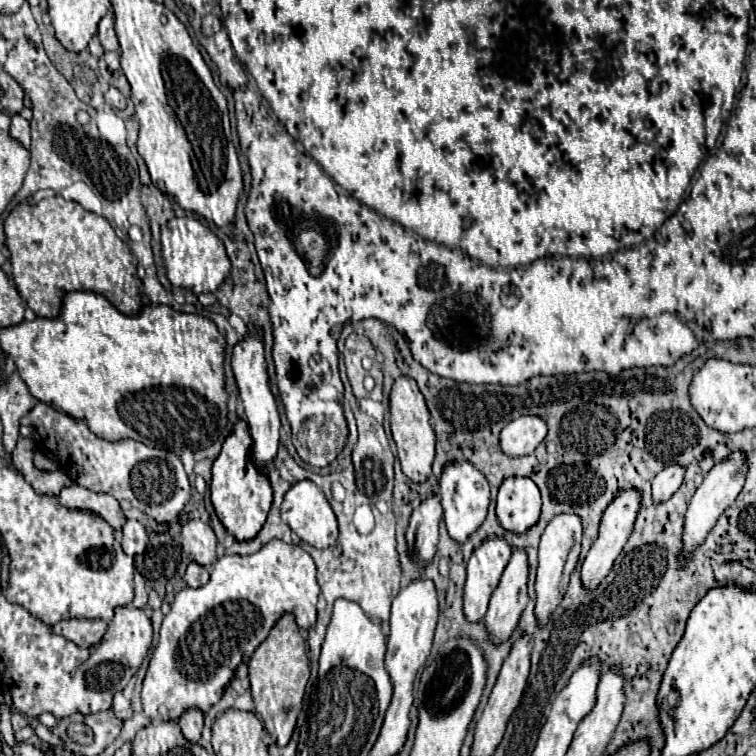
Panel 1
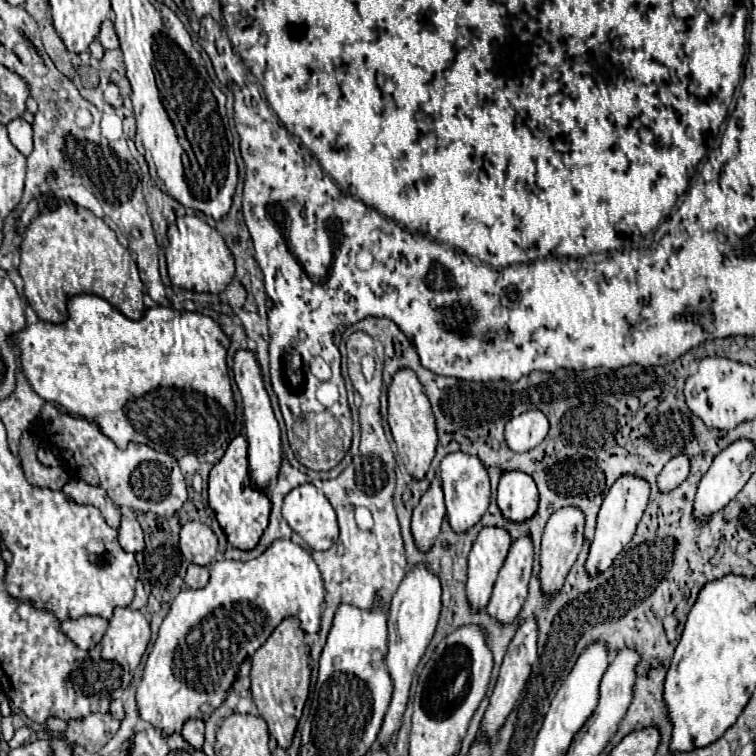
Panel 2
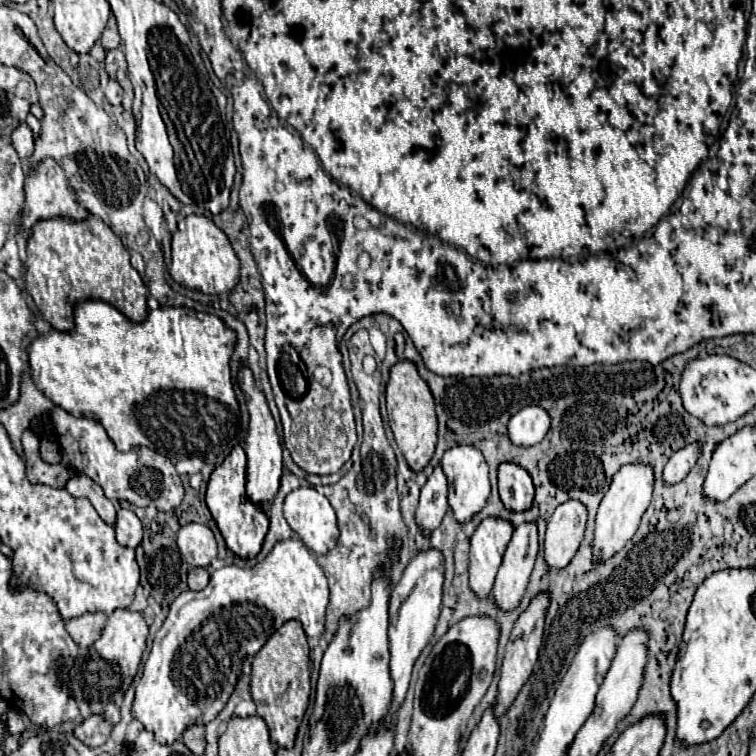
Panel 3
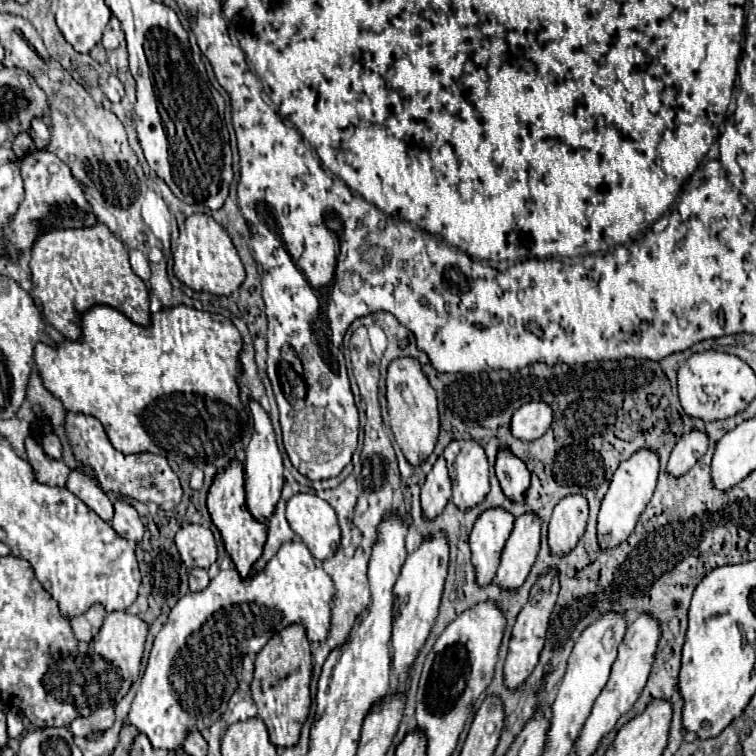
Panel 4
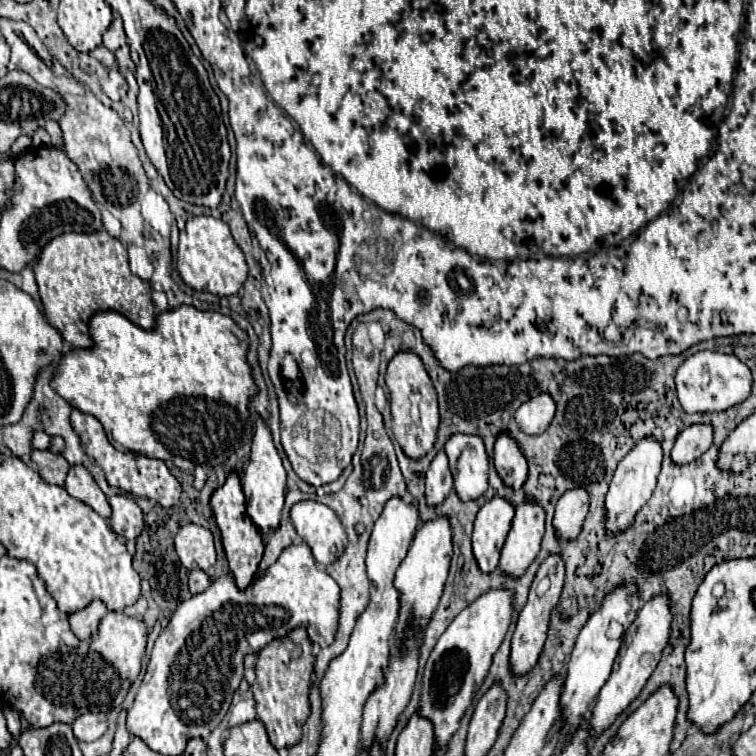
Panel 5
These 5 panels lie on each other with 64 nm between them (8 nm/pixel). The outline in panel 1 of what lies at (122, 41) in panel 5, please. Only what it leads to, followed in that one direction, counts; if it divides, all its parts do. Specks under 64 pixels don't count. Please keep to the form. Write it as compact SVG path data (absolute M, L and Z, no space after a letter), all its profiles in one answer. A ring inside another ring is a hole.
M108 12L100 24L98 24L98 38L100 38L100 44L104 46L104 50L118 50L118 38L116 38L116 32L114 32L114 14Z

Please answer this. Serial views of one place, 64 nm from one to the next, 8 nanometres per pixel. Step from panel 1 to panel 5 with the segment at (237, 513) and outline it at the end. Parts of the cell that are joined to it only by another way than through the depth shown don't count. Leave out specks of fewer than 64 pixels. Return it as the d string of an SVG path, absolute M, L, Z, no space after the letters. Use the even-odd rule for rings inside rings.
M232 472L224 486L218 488L214 494L212 494L212 510L214 510L214 518L216 518L216 524L222 532L222 544L224 544L224 552L226 552L226 558L228 558L228 568L234 576L234 582L240 590L246 590L252 580L254 580L254 574L256 574L256 568L262 560L262 552L264 552L264 540L260 536L260 532L256 532L256 528L252 528L252 520L248 520L248 514L246 514L246 502L244 502L244 494L242 494L242 488L240 488L240 478L236 476L236 472Z

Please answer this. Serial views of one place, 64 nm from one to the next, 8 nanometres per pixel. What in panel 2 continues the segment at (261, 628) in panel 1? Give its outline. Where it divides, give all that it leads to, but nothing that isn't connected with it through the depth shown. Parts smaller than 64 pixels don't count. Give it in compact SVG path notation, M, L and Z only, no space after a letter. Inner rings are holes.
M276 540L264 556L250 562L222 560L212 564L210 582L204 588L182 590L170 604L170 612L164 618L158 638L148 654L144 676L136 692L140 718L158 728L164 736L180 732L188 720L208 720L230 694L240 664L268 640L284 618L296 616L306 634L318 634L324 596L326 588L316 562L310 552L292 540Z

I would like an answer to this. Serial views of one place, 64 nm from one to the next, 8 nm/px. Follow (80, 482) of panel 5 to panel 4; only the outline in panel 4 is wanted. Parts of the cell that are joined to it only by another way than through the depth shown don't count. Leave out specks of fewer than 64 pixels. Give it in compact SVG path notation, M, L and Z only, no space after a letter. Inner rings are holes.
M72 470L68 480L66 480L66 488L80 498L84 504L88 504L88 508L92 508L102 520L112 520L114 516L114 508L112 502L108 500L108 496L104 494L104 490L84 472L80 470Z

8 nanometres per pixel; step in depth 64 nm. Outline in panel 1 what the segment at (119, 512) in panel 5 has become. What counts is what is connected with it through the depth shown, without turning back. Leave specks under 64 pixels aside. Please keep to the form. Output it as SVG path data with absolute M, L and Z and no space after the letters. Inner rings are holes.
M126 520L122 528L122 550L128 556L136 556L146 550L146 544L148 544L148 534L144 526L138 520Z

